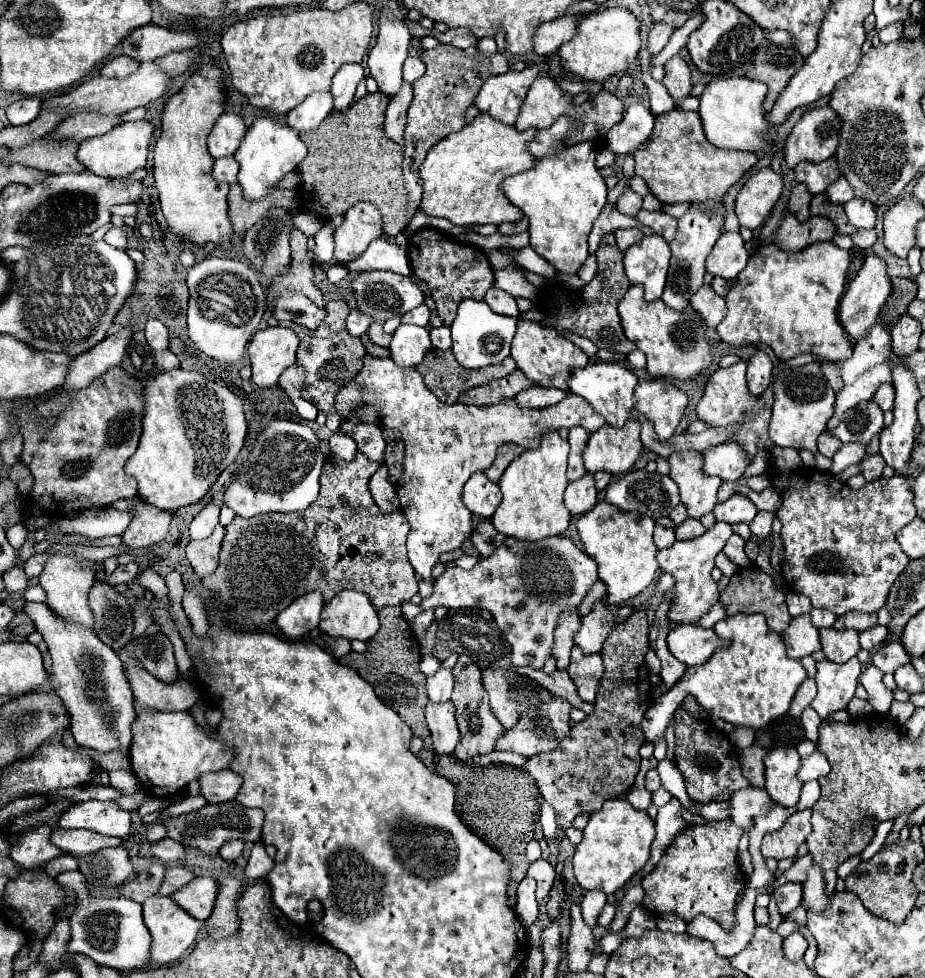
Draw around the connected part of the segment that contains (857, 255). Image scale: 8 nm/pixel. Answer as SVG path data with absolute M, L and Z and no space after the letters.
M852 248L852 258L850 258L850 270L848 270L848 280L852 280L856 274L858 274L858 270L862 268L862 264L864 264L864 256L866 256L866 252L864 250L858 250L858 248Z

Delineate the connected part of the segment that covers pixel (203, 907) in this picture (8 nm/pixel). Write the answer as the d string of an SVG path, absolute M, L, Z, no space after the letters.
M198 876L184 888L172 894L172 898L196 920L208 920L218 896L218 882L214 878Z

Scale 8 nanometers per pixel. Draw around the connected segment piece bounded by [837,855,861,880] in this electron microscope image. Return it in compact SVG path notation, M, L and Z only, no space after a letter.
M860 855L851 856L838 867L837 875L845 880L846 876L848 876L848 874L850 874L850 872L852 872L852 870L854 870L854 868L856 868L860 862Z

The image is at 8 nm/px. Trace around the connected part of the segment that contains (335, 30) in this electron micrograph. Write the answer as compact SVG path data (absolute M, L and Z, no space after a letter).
M354 2L338 12L330 12L324 8L294 10L290 14L246 18L232 24L222 38L222 50L230 66L234 86L248 98L248 102L266 112L286 114L290 112L290 108L296 108L308 94L330 90L332 76L342 64L362 62L368 44L372 42L372 30L374 30L374 6L366 2Z

